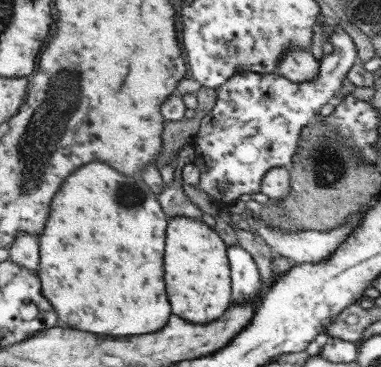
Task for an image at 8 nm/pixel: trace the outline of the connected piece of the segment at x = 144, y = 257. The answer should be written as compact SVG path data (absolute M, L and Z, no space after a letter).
M89 163L87 167L81 167L67 183L63 183L63 191L55 195L55 203L51 209L51 219L47 223L47 231L40 236L40 271L42 279L42 290L46 298L57 307L59 313L59 325L61 327L73 327L81 331L93 331L103 335L117 335L117 337L131 337L131 335L143 335L143 333L155 333L163 329L173 315L171 301L165 291L165 235L167 235L169 215L162 208L162 202L158 195L143 181L143 177L127 177L113 169L107 163Z

